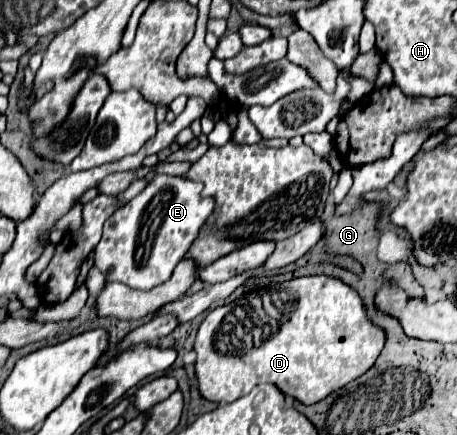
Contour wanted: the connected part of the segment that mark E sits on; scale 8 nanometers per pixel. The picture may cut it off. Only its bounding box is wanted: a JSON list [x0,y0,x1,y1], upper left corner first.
[94,174,214,290]

